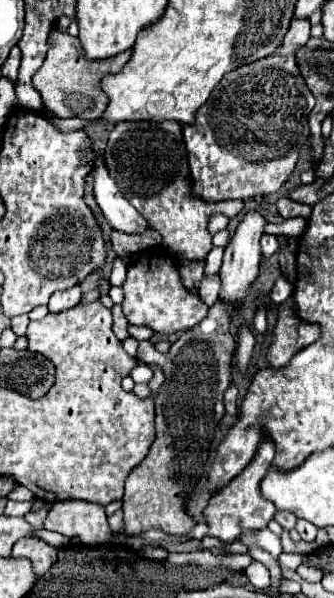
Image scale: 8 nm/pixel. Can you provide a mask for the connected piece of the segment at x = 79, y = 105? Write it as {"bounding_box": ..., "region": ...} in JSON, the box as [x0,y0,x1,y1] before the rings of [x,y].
{"bounding_box":[33,30,131,120],"region":[[[51,30],[49,42],[47,42],[47,58],[43,66],[33,76],[33,86],[41,94],[43,104],[49,112],[53,112],[59,118],[85,118],[95,120],[99,118],[107,108],[107,96],[101,90],[101,78],[105,74],[119,72],[125,62],[129,60],[131,52],[117,54],[117,58],[105,58],[105,60],[87,60],[83,56],[79,38],[69,36],[61,30]]]}

